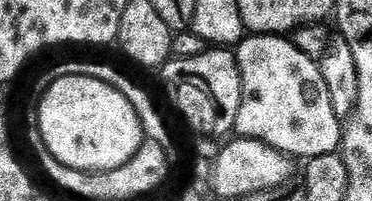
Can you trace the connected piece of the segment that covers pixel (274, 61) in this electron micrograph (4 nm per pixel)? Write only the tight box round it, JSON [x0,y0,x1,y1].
[234,35,344,161]

